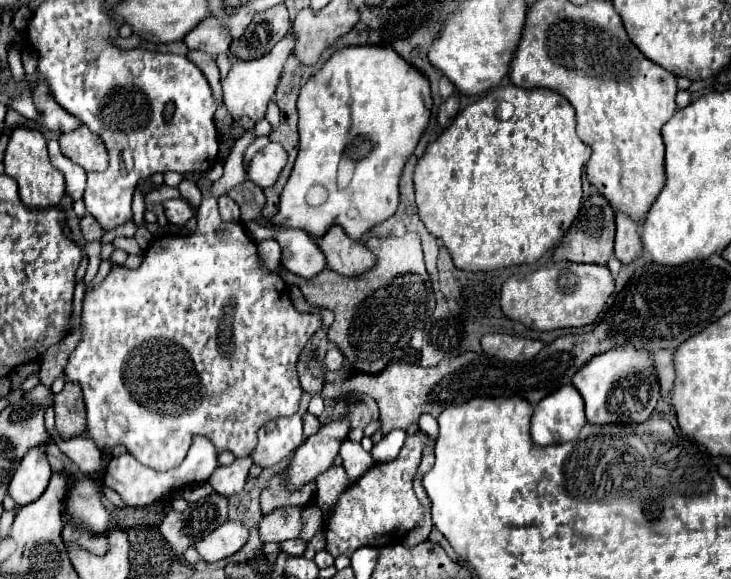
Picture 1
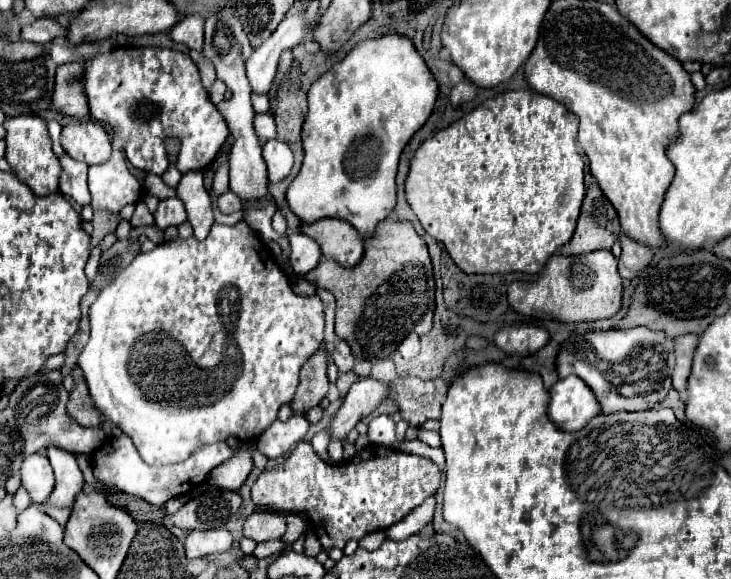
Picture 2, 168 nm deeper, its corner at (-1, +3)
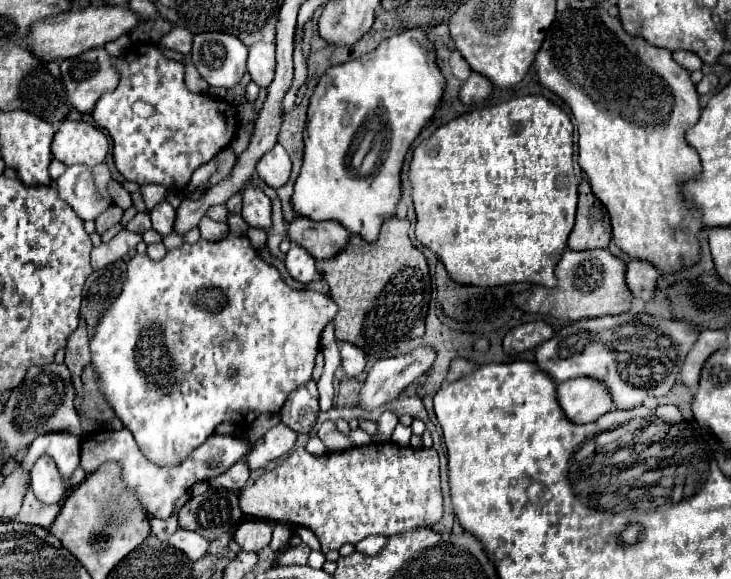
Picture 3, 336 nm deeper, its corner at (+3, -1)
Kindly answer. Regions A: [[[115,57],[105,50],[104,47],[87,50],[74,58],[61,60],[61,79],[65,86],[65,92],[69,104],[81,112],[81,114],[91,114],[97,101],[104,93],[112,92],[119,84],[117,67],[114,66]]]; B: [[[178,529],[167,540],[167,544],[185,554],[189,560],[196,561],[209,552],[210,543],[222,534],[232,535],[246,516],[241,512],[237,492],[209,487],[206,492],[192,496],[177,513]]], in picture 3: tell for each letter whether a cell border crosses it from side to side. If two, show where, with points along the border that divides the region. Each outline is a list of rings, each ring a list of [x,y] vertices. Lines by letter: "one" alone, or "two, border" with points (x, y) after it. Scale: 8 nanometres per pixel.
A: one
B: two, border (178, 527), (196, 531), (210, 542)

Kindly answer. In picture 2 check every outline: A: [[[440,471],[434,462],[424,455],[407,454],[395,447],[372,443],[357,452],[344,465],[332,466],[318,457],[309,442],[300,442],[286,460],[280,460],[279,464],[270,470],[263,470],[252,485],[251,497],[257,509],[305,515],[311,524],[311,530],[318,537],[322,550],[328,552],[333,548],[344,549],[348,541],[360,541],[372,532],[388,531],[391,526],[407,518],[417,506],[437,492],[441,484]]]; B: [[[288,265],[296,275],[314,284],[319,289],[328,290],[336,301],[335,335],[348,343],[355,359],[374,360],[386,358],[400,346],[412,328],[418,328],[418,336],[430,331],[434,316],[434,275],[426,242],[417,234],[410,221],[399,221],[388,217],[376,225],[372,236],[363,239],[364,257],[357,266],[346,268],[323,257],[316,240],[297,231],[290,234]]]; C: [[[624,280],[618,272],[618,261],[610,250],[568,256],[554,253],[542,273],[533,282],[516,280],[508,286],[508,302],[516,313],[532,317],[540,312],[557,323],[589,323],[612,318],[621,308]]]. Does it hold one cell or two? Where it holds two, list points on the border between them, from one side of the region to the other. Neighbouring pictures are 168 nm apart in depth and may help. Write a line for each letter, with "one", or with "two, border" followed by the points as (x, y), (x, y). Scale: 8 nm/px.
A: one
B: two, border (323, 257), (311, 270), (302, 275)
C: one

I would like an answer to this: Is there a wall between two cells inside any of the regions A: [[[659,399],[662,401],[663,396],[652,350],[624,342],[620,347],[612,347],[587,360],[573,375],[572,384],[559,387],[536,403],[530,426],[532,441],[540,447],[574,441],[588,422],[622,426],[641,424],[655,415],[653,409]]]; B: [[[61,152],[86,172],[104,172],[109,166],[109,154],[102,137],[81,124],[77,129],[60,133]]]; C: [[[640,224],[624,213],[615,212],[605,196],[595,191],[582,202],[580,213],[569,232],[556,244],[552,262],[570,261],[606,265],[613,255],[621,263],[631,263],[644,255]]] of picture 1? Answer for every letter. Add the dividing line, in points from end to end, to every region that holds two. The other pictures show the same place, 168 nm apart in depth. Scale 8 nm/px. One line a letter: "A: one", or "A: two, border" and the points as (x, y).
A: two, border (572, 383), (582, 398), (584, 415), (587, 422)
B: one
C: two, border (616, 212), (613, 238), (614, 254)

